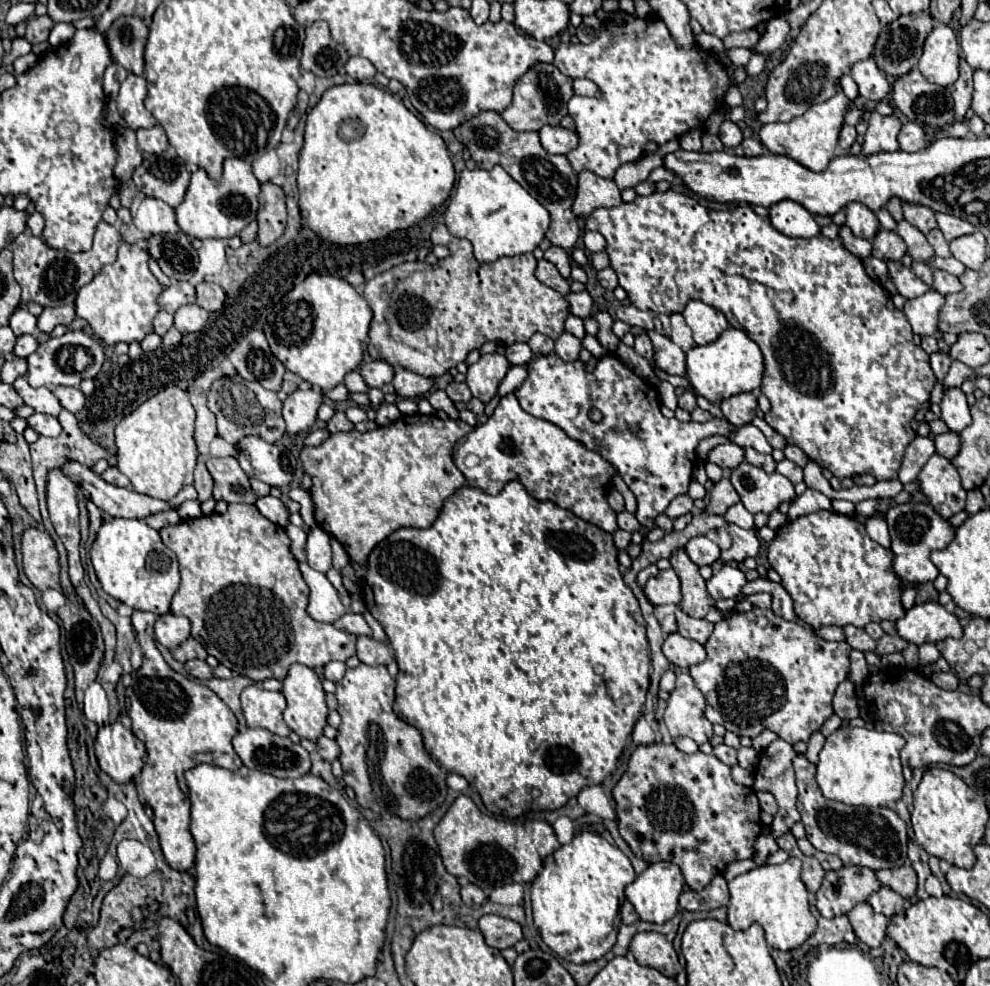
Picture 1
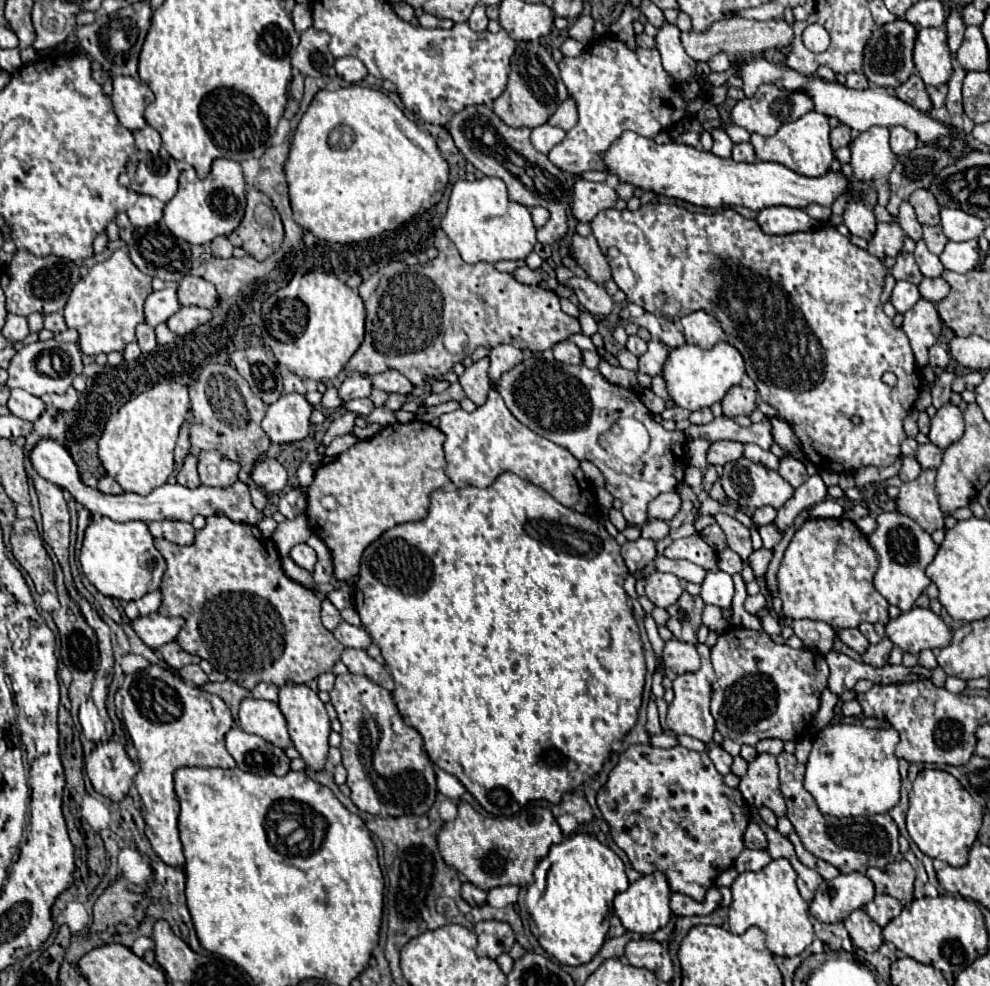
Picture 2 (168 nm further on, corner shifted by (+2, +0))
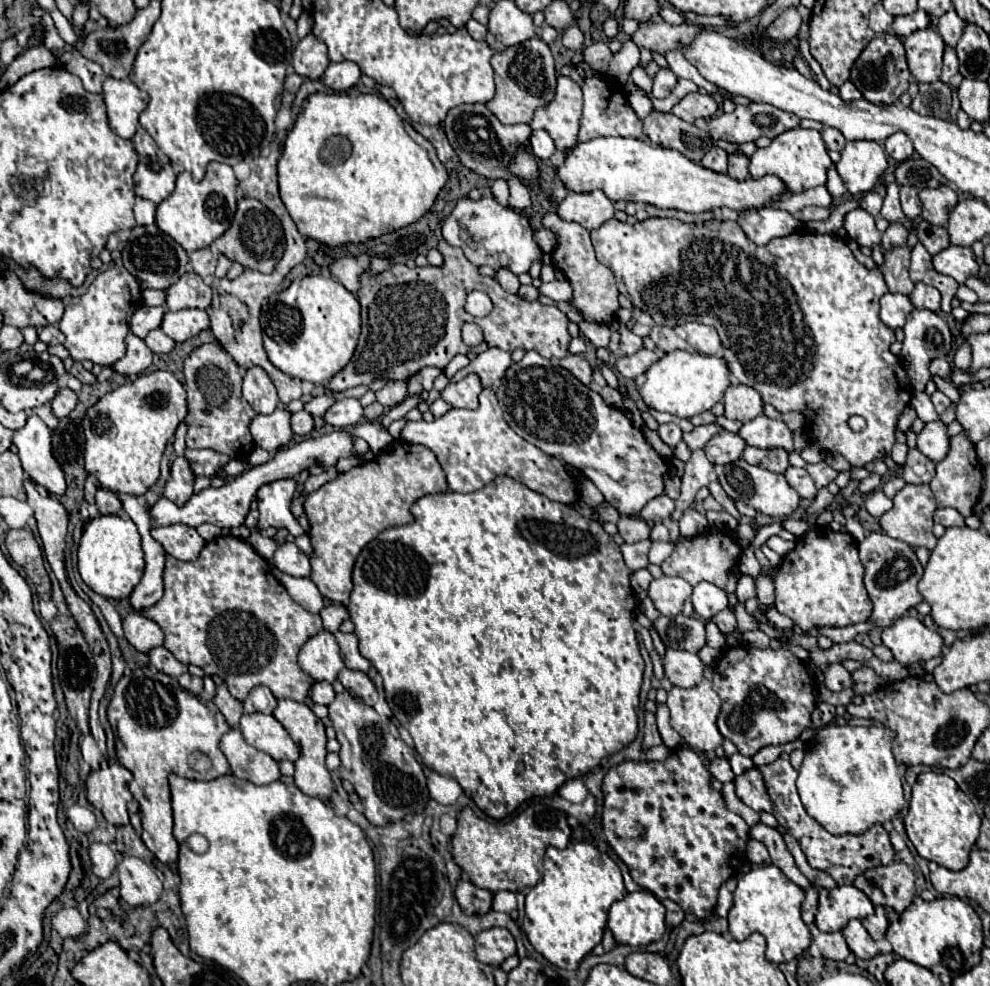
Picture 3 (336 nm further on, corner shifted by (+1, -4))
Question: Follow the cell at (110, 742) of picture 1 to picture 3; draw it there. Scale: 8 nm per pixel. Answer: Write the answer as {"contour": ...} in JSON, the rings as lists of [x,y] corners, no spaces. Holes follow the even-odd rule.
{"contour":[[[117,761],[103,765],[99,771],[91,771],[87,777],[87,799],[95,809],[103,813],[109,823],[129,823],[127,801],[131,799],[129,783],[133,775]]]}

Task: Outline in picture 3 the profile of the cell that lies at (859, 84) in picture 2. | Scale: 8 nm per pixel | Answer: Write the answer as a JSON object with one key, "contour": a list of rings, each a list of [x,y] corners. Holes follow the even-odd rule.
{"contour":[[[853,81],[843,83],[843,85],[839,87],[839,95],[841,95],[841,99],[843,99],[843,101],[851,101],[851,99],[861,99],[861,97],[863,97],[863,95],[861,95],[861,91],[855,87],[855,83],[853,83]]]}

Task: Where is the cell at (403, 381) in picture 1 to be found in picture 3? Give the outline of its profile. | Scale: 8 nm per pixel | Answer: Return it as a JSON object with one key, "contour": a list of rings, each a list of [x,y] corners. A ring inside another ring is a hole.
{"contour":[[[389,379],[379,391],[375,391],[375,395],[377,395],[377,401],[385,409],[391,409],[391,407],[399,405],[407,397],[407,383],[405,381],[393,381],[393,379]]]}

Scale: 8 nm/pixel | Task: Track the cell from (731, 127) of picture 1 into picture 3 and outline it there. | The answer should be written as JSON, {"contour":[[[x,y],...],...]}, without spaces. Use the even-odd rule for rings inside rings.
{"contour":[[[711,147],[707,153],[705,153],[705,157],[701,159],[701,165],[703,167],[709,167],[709,169],[713,169],[713,171],[719,171],[719,173],[725,173],[727,171],[727,153],[721,149],[721,147]]]}

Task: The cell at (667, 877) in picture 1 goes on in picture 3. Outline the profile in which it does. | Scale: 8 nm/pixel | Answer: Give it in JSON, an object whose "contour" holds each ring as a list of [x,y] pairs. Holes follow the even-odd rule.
{"contour":[[[645,889],[627,893],[609,909],[607,927],[621,945],[647,945],[659,941],[665,933],[665,907]]]}

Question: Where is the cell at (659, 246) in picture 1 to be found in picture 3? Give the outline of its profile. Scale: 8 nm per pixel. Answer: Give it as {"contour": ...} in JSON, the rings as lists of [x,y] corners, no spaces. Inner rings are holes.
{"contour":[[[649,217],[649,219],[639,221],[635,225],[623,223],[619,219],[609,219],[599,229],[591,231],[591,239],[593,239],[593,247],[597,251],[597,259],[603,265],[611,267],[615,273],[621,275],[621,279],[625,283],[625,289],[631,297],[629,301],[633,303],[633,307],[649,313],[657,325],[665,325],[665,327],[685,325],[687,321],[699,321],[699,323],[715,327],[719,337],[721,337],[721,343],[723,343],[723,351],[725,351],[723,359],[727,361],[727,365],[729,365],[731,373],[737,377],[737,381],[741,385],[747,385],[747,387],[753,387],[755,391],[759,391],[761,397],[763,397],[763,403],[773,405],[777,411],[781,411],[781,413],[789,413],[789,411],[801,413],[805,417],[805,429],[803,431],[809,437],[809,441],[813,441],[817,447],[825,449],[827,453],[843,455],[853,467],[863,467],[871,461],[883,461],[887,455],[891,455],[891,447],[895,445],[897,421],[899,421],[903,409],[911,401],[911,383],[909,383],[909,375],[907,375],[901,359],[889,351],[889,345],[895,341],[895,333],[879,317],[879,309],[881,309],[879,299],[889,291],[889,287],[887,287],[879,267],[867,269],[865,265],[861,265],[853,257],[849,245],[841,237],[809,233],[809,231],[797,231],[797,233],[791,233],[787,237],[773,239],[767,245],[759,247],[759,245],[755,245],[753,241],[747,239],[747,235],[743,233],[743,229],[739,227],[737,221],[711,219],[711,221],[703,221],[703,223],[685,223],[685,221],[679,221],[679,219]],[[851,415],[865,417],[867,427],[861,433],[855,433],[855,431],[849,429],[847,419]]]}

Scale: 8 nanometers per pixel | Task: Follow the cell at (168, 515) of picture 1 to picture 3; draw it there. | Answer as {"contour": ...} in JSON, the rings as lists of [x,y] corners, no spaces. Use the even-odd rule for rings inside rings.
{"contour":[[[183,525],[155,527],[155,529],[151,529],[151,535],[155,541],[159,541],[163,545],[165,553],[169,553],[181,561],[197,559],[199,551],[205,545],[205,541],[199,537],[199,533],[193,527],[183,527]]]}

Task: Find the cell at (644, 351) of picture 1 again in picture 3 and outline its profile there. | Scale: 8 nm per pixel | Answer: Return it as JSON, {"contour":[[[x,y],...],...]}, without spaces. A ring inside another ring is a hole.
{"contour":[[[621,325],[619,331],[621,331],[621,345],[619,345],[621,355],[635,355],[639,349],[643,349],[643,341],[639,335],[635,335],[625,325]]]}

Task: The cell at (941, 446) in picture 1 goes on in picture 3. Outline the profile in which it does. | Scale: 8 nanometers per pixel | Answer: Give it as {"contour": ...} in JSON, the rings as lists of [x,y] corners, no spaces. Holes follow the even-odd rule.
{"contour":[[[917,447],[909,449],[907,463],[903,465],[903,479],[907,483],[929,483],[935,475],[935,461],[927,459]]]}

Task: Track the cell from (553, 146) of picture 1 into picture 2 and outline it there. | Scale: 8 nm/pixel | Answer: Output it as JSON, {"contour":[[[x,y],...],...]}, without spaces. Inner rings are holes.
{"contour":[[[548,123],[534,127],[532,129],[532,145],[540,151],[540,153],[548,153],[554,145],[558,145],[564,139],[564,131],[560,127],[552,127]]]}

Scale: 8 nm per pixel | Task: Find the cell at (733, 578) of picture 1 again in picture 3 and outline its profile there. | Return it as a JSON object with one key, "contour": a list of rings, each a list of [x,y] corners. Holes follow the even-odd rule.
{"contour":[[[703,581],[703,583],[693,587],[691,601],[693,601],[695,613],[701,619],[707,619],[707,617],[713,617],[727,607],[727,591],[713,585],[713,583]]]}

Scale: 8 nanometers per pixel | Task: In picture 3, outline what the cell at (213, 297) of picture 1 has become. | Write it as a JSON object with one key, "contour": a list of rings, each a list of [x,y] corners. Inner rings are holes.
{"contour":[[[193,271],[185,273],[175,285],[167,289],[169,311],[179,311],[187,307],[207,309],[211,305],[211,287]]]}

